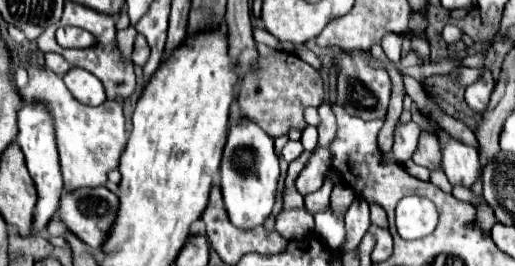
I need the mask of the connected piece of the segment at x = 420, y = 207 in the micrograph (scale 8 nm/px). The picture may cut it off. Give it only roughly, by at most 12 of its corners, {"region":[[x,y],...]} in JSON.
{"region":[[404,197],[396,207],[402,239],[420,239],[438,225],[426,197]]}

